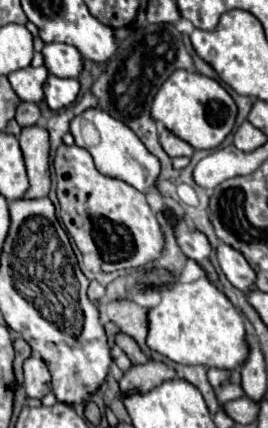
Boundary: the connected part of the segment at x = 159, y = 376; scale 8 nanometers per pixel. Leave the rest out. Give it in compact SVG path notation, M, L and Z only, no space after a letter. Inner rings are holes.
M148 361L146 365L132 365L120 381L120 399L132 393L148 393L164 381L176 379L176 371L160 361Z

